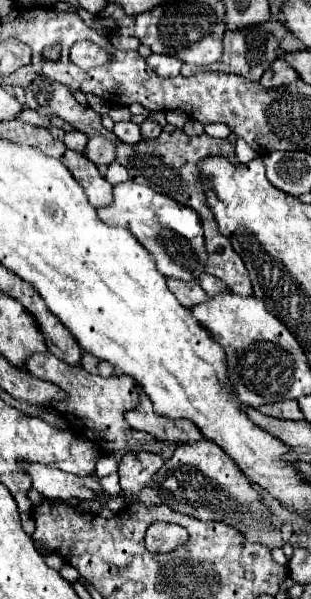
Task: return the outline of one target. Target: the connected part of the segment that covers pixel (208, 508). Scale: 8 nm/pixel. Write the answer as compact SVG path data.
M203 439L199 443L179 445L169 461L153 475L153 479L141 489L137 497L145 503L145 507L153 505L169 505L173 511L191 515L199 521L221 521L241 531L247 541L255 541L267 545L269 549L283 547L281 531L271 523L271 511L263 503L263 497L253 489L249 479L241 473L241 469L231 461L231 457L221 451L215 443Z

